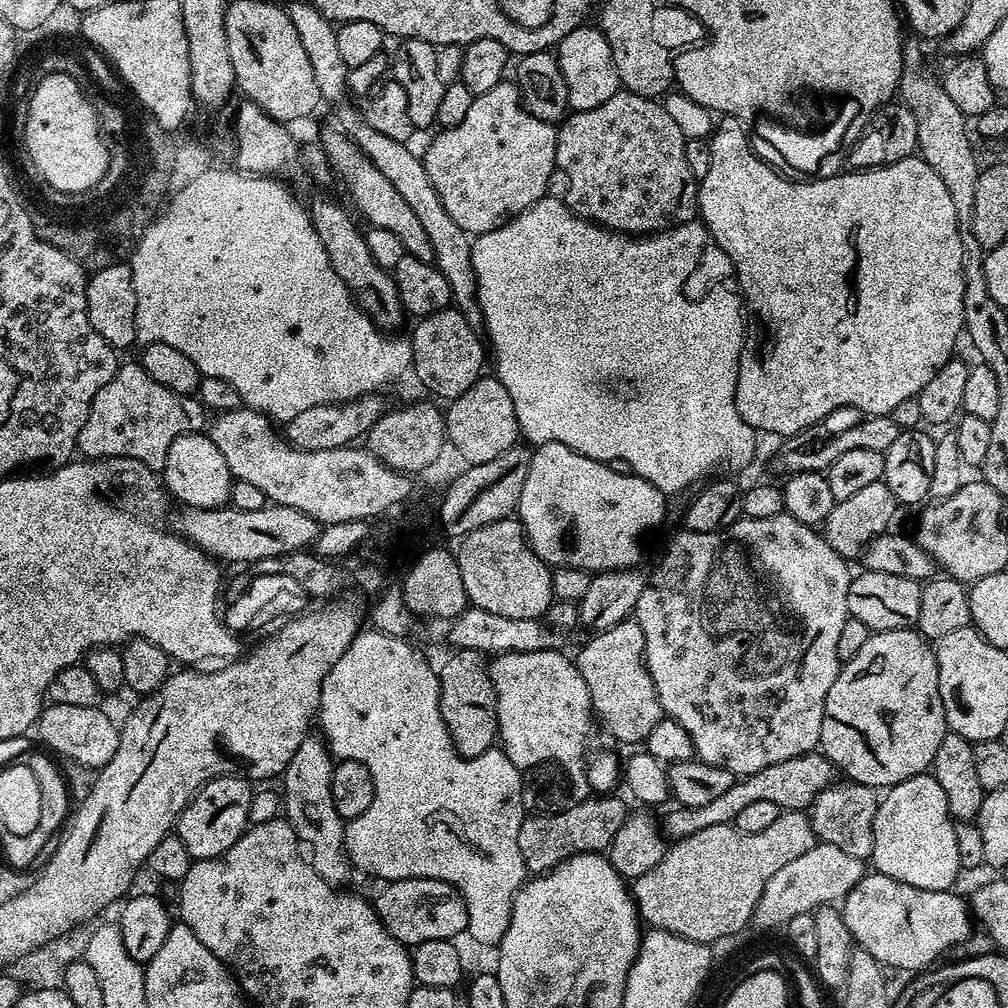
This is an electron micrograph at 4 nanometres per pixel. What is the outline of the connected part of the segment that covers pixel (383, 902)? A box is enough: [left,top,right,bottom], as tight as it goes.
[374,878,468,946]

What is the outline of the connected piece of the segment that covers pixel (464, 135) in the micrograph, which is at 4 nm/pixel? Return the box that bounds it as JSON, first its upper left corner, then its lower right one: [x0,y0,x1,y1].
[422,82,557,234]

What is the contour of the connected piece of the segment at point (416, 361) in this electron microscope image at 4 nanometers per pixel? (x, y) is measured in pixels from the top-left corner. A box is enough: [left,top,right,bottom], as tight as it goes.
[410,306,486,402]

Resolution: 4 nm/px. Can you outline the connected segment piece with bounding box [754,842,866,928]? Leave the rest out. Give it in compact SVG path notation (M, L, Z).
M817 842L813 848L806 850L806 854L782 866L782 870L766 882L766 890L762 890L762 898L758 898L754 924L760 928L776 928L779 924L780 927L786 926L790 918L798 914L815 913L817 908L835 905L843 901L854 886L858 886L865 874L865 861L854 858L854 854L846 854L846 850L838 850L838 846Z

